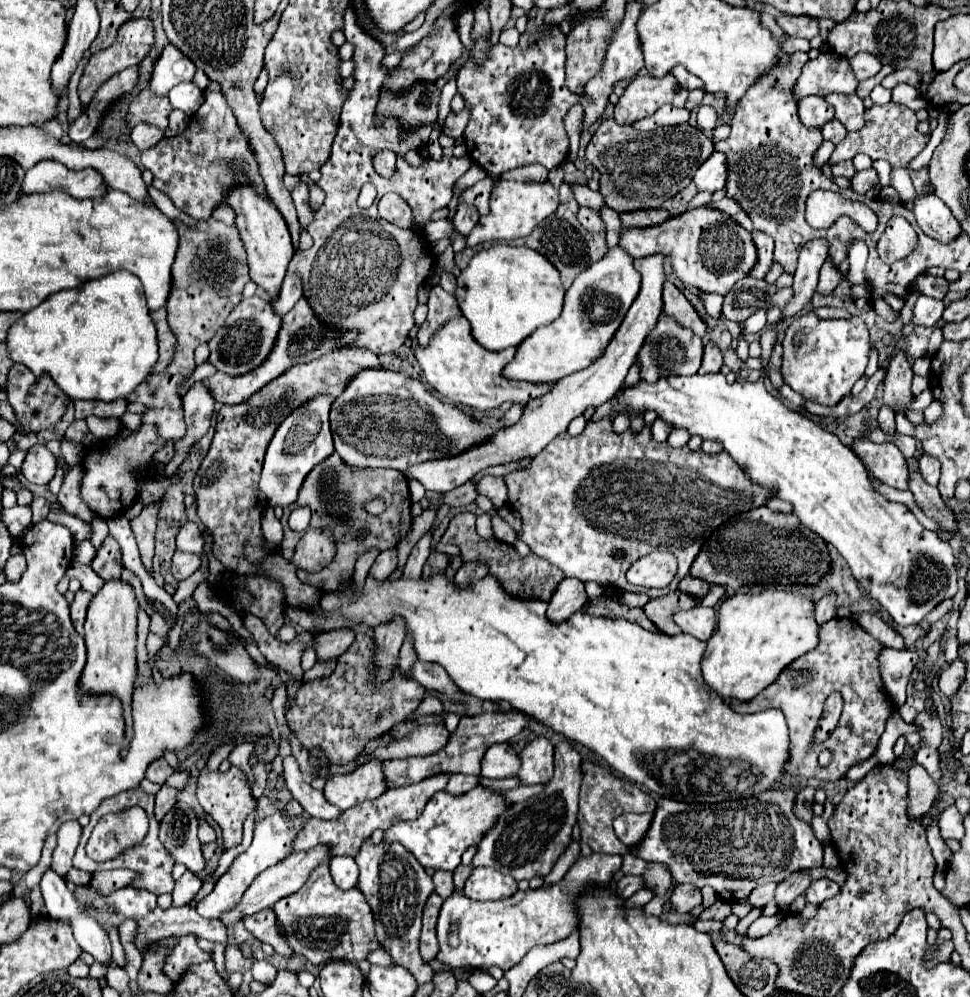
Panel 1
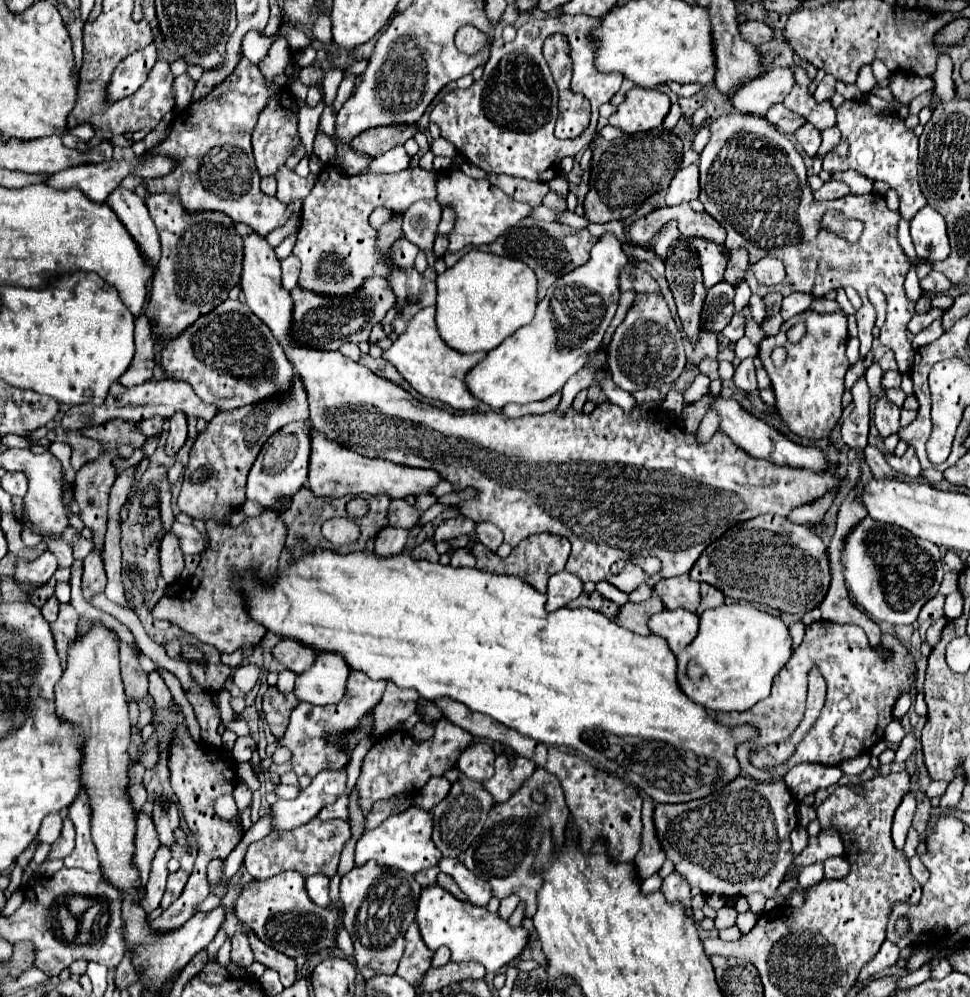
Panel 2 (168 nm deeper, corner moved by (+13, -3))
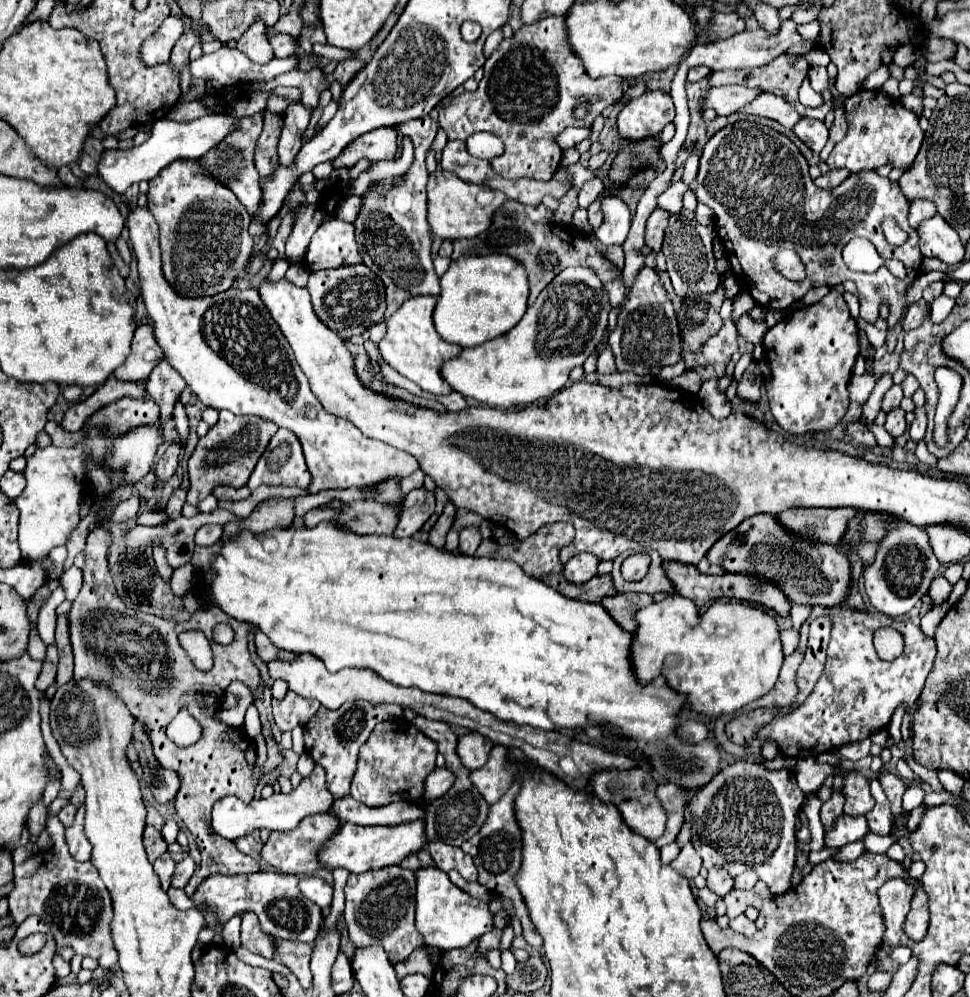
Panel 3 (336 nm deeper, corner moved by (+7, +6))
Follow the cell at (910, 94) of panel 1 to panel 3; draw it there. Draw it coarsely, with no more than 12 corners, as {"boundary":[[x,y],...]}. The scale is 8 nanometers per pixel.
{"boundary":[[886,66],[864,80],[866,90],[878,90],[888,80]]}

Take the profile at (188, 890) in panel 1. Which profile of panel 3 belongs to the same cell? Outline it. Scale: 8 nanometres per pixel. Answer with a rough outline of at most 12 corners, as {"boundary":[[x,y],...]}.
{"boundary":[[192,858],[176,864],[172,886],[184,888],[196,870]]}

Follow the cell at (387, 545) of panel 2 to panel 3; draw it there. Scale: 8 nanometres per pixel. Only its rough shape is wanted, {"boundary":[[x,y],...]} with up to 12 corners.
{"boundary":[[426,488],[402,502],[394,536],[416,534],[434,514],[436,502]]}

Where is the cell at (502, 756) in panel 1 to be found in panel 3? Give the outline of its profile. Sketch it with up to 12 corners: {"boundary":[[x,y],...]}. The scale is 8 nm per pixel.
{"boundary":[[478,732],[458,738],[458,756],[468,770],[488,762],[492,746]]}

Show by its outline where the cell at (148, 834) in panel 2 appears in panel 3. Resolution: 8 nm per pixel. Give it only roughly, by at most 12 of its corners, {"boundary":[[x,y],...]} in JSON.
{"boundary":[[154,826],[144,830],[150,862],[166,852],[168,844],[164,842],[160,830]]}

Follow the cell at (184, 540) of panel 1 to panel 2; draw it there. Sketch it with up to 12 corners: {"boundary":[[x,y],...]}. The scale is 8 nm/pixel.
{"boundary":[[174,523],[184,555],[202,553],[206,537],[192,525]]}

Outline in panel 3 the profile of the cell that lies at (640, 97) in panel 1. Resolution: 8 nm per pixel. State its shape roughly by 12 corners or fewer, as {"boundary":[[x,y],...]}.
{"boundary":[[644,92],[618,114],[622,138],[656,136],[674,120],[670,94]]}

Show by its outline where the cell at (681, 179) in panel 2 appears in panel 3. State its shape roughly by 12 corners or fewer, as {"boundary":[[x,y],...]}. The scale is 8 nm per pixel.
{"boundary":[[674,182],[658,196],[658,208],[668,212],[682,210],[682,196],[688,184]]}

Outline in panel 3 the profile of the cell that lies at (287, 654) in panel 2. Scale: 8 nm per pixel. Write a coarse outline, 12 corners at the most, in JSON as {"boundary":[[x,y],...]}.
{"boundary":[[256,632],[256,650],[264,662],[292,662],[298,654],[282,650]]}

